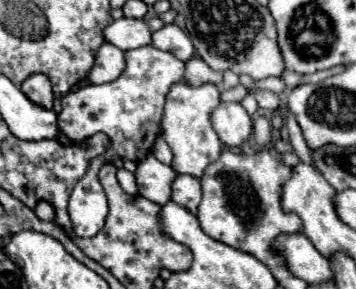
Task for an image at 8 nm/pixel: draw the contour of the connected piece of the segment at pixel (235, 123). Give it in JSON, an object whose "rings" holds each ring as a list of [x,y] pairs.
{"rings":[[[220,103],[212,113],[212,127],[228,147],[240,147],[252,133],[252,119],[240,103]]]}

